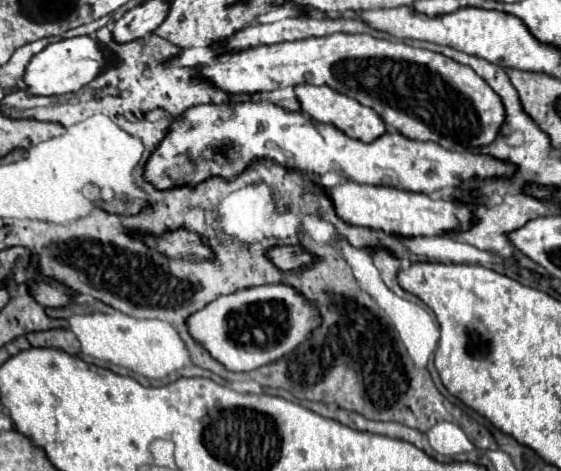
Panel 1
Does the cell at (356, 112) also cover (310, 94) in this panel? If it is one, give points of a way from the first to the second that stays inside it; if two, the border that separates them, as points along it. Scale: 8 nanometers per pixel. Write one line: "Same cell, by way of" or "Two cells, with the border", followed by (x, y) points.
Same cell, by way of (350, 108), (338, 108), (318, 111)

